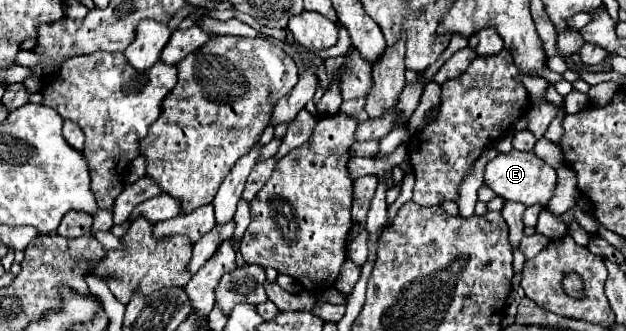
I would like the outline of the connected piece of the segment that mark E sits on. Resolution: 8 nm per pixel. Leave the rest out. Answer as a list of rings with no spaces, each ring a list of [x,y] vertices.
[[[519,150],[499,154],[487,164],[483,174],[483,184],[489,186],[497,196],[511,202],[521,202],[525,206],[533,206],[533,204],[547,206],[549,198],[553,196],[555,182],[557,182],[555,168],[545,164],[539,156],[535,156],[535,152],[519,152]]]

